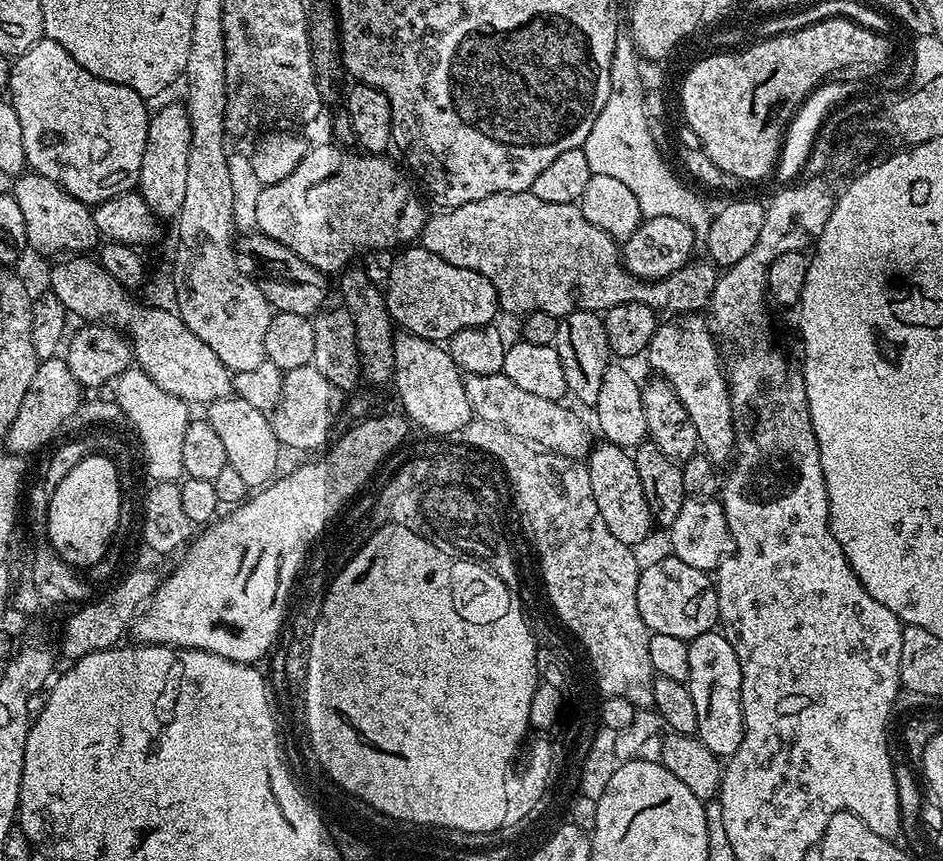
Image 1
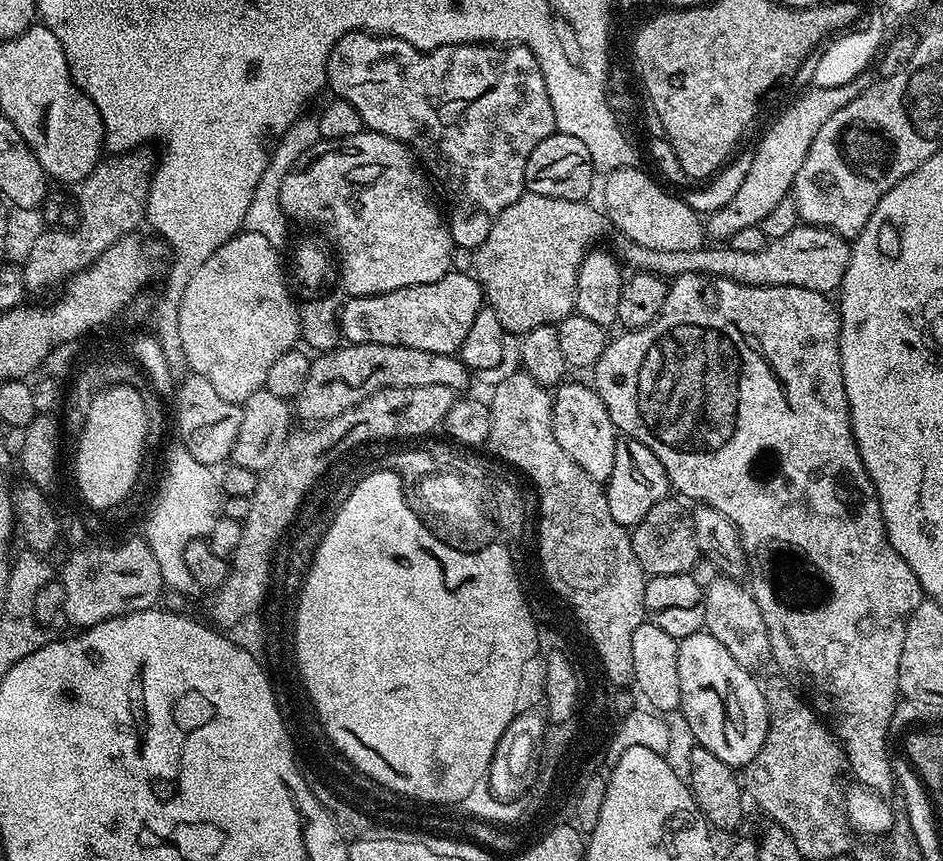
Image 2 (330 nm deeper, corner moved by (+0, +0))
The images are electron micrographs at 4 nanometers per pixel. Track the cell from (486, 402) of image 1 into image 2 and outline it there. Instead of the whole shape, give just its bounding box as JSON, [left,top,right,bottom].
[294,343,470,422]

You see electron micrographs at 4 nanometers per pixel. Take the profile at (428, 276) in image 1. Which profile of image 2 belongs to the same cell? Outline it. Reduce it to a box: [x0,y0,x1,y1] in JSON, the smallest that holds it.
[339,270,486,356]

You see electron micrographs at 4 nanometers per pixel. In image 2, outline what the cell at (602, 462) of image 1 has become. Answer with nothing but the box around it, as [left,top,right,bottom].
[552,382,618,482]

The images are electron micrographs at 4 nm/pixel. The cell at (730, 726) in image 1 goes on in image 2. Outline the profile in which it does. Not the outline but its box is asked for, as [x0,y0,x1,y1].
[678,630,768,770]

